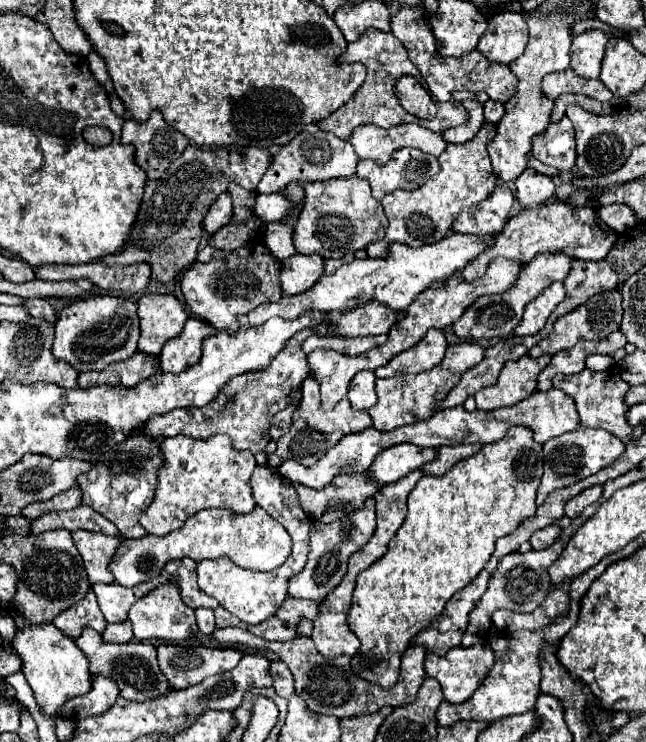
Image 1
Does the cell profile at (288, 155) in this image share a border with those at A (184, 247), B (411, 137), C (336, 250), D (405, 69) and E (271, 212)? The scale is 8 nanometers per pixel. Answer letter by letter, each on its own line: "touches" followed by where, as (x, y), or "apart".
A: touches (265, 171)
B: touches (354, 150)
C: touches (328, 179)
D: touches (330, 133)
E: touches (270, 193)

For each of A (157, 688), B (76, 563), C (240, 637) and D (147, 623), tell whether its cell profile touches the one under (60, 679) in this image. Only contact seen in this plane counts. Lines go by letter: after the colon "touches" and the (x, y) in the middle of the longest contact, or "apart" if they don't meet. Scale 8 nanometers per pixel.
A: touches (84, 655)
B: touches (35, 625)
C: apart
D: apart

